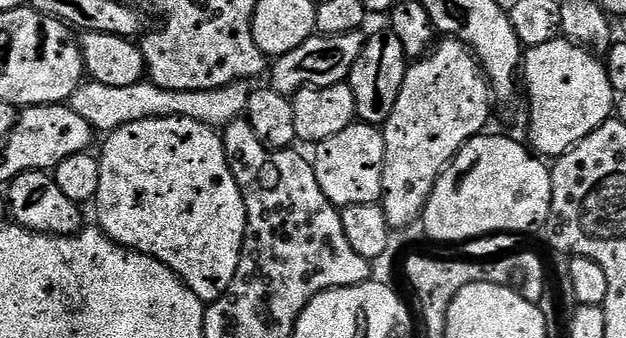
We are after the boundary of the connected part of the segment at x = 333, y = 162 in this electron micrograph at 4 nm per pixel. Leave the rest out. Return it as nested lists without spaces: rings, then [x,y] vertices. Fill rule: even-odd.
[[[357,122],[342,134],[334,134],[334,138],[326,138],[326,142],[315,145],[312,168],[318,178],[318,186],[322,186],[322,194],[330,198],[330,202],[343,210],[359,204],[375,204],[383,197],[382,174],[384,173],[383,131],[377,125]]]

